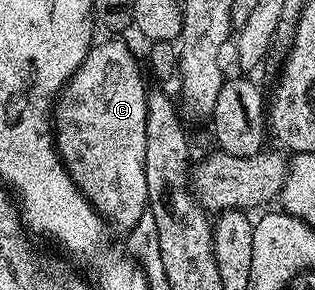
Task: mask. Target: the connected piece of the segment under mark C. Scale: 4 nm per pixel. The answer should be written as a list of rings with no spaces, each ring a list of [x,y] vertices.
[[[107,39],[87,50],[87,58],[77,67],[75,74],[68,79],[63,87],[62,93],[57,98],[57,104],[53,109],[53,140],[55,152],[63,160],[63,166],[67,169],[67,174],[73,179],[73,183],[87,196],[91,206],[99,213],[99,216],[107,222],[112,230],[131,230],[141,219],[141,215],[148,212],[147,208],[147,188],[145,187],[145,119],[147,118],[147,94],[148,88],[143,87],[143,77],[139,74],[139,65],[135,62],[135,57],[131,54],[129,46],[123,39]]]

